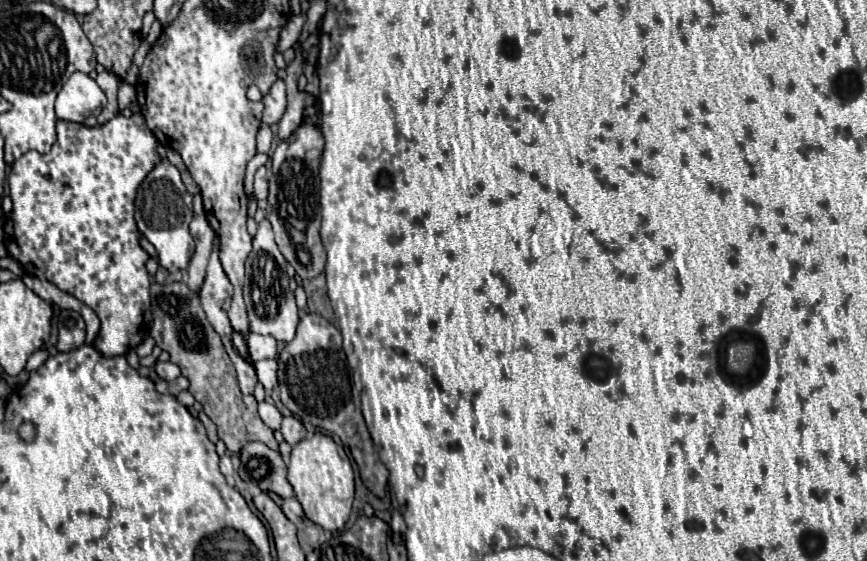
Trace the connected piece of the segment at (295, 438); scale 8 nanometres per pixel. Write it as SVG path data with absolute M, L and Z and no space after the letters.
M288 416L282 420L282 428L280 428L284 440L290 444L290 446L296 446L302 438L306 438L306 428L302 426L302 422L294 416Z

